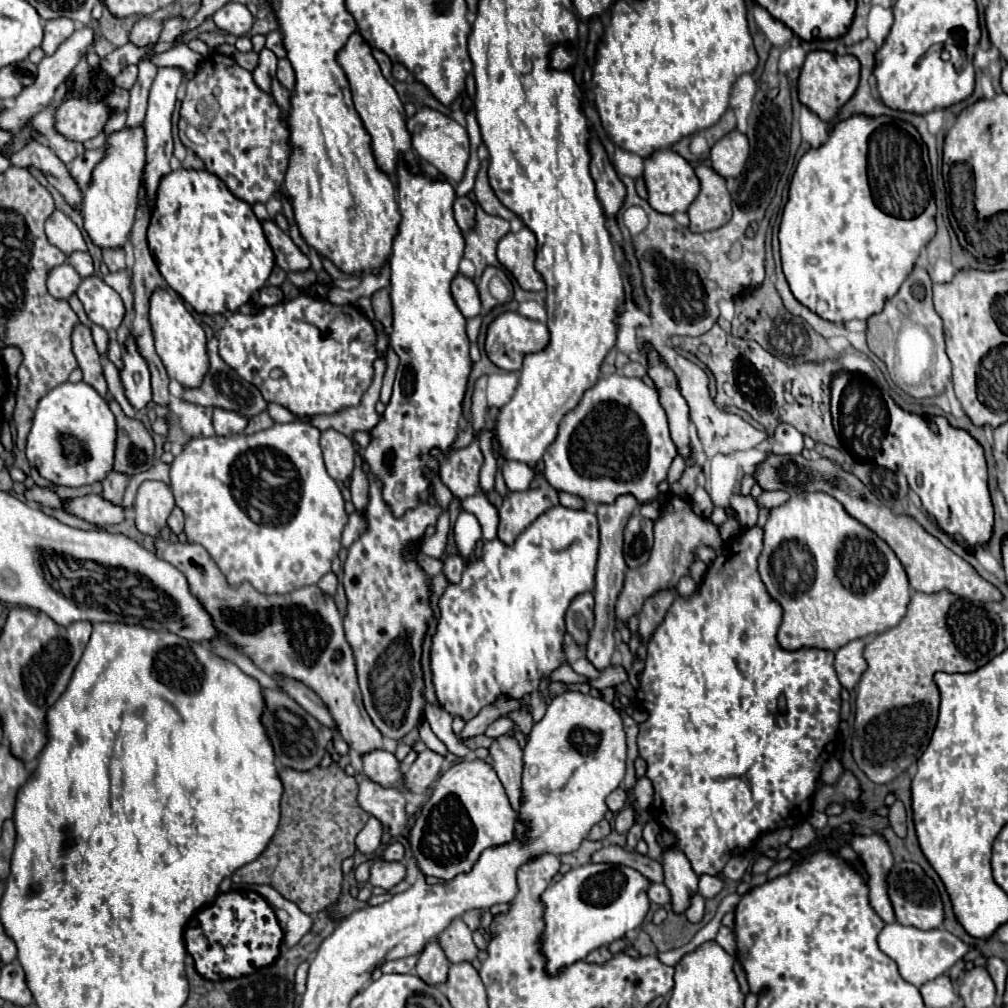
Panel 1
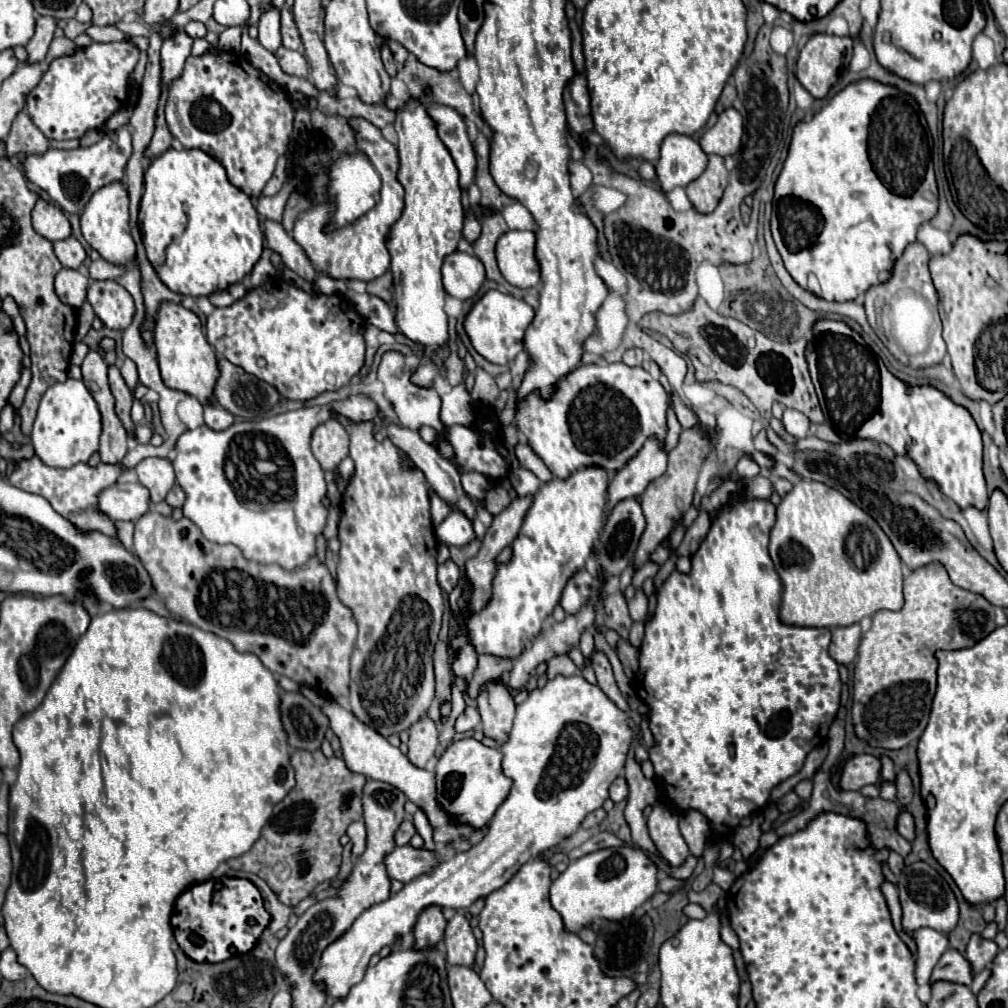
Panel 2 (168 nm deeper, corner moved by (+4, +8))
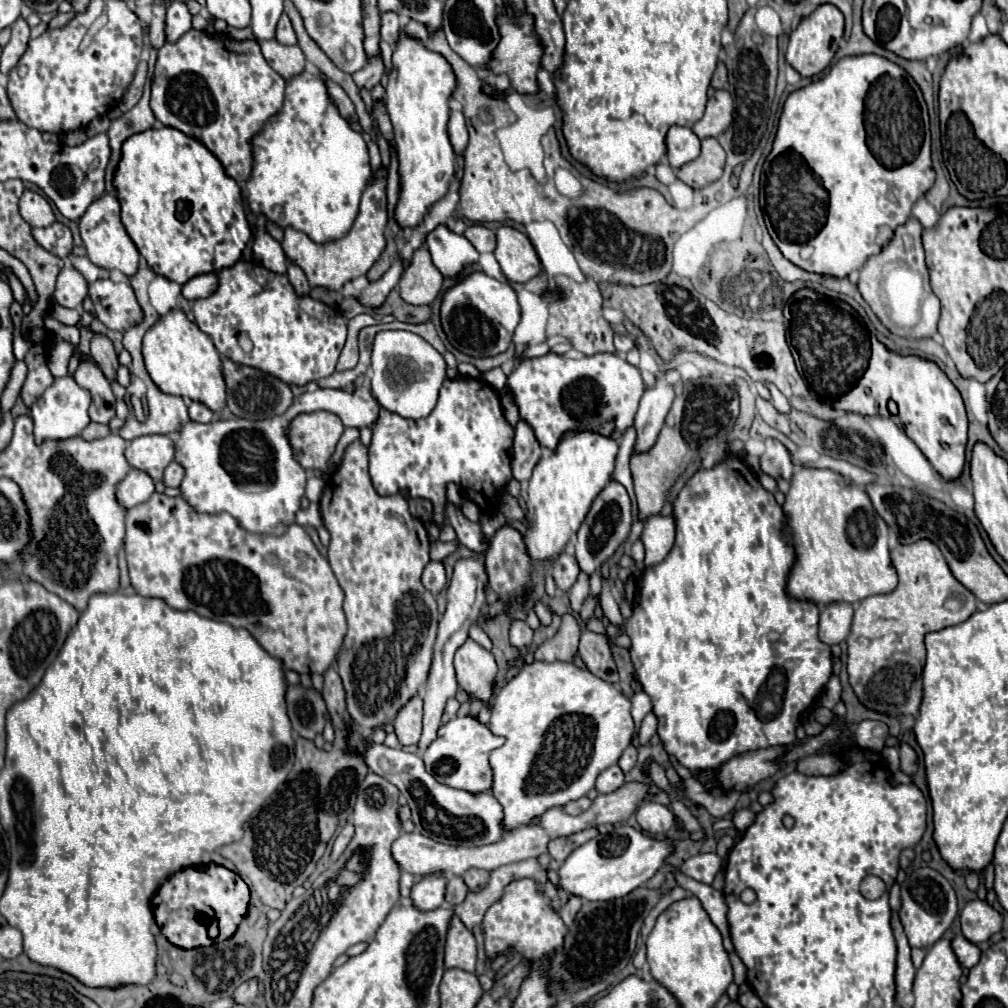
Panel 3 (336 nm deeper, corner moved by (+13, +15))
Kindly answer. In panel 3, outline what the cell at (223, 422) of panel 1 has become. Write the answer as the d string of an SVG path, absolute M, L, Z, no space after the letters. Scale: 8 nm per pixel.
M192 402L190 408L188 408L188 414L194 422L210 422L212 416L214 416L214 412L210 408L206 408L204 404L200 404L200 402Z

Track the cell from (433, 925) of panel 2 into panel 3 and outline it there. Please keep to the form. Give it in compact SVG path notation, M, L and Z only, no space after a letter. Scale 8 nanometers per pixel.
M442 872L426 874L412 886L412 900L420 910L432 910L444 904L446 878Z

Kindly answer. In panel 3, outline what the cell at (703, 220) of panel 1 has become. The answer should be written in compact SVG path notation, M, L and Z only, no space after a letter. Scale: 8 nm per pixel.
M704 138L702 140L702 154L696 160L680 166L676 170L676 176L692 188L704 188L722 176L724 162L726 162L726 152L718 144L718 140Z

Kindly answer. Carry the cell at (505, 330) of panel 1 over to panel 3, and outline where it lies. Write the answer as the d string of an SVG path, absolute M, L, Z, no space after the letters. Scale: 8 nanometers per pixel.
M472 272L444 292L440 306L440 322L446 338L456 350L472 358L496 356L510 346L512 334L520 322L520 306L516 300L516 292L508 282L498 282L484 272Z

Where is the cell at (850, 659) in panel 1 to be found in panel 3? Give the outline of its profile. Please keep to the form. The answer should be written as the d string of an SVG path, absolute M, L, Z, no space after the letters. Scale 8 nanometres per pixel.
M832 602L822 606L820 610L820 624L818 624L818 638L826 644L840 644L852 626L852 606L848 602Z

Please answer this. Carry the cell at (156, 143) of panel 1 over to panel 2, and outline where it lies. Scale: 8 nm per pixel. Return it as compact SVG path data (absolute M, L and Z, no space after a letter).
M175 31L171 37L163 41L161 47L161 87L167 87L171 81L179 79L183 73L183 65L191 53L193 39L183 31Z

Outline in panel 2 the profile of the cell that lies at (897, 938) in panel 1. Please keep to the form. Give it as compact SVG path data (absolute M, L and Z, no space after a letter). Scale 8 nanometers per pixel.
M921 927L917 931L911 931L909 935L911 935L911 939L917 945L917 951L913 955L915 979L917 979L919 985L927 985L933 967L937 965L937 961L941 959L941 955L949 947L947 935L941 933L941 931L929 929L929 927Z

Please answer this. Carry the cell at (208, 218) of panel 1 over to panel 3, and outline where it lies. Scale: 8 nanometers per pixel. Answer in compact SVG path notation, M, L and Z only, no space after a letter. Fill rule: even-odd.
M168 126L132 134L122 144L122 158L118 162L112 182L118 192L118 202L122 206L122 224L156 274L184 284L196 274L228 268L242 258L242 250L246 248L252 230L242 206L240 186L234 178L226 174L220 160L208 148L204 148L200 140L190 138L180 130ZM178 204L186 204L190 212L188 220L184 222L176 218Z

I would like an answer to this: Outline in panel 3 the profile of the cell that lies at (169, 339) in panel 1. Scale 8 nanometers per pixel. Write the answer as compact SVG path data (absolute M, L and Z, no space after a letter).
M182 310L168 312L144 334L142 354L152 382L164 394L188 396L190 400L206 404L212 412L226 408L226 382L222 376L220 354L212 340L196 324L192 324Z

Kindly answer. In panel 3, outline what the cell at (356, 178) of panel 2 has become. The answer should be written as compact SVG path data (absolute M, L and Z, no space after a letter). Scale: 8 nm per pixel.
M322 72L290 76L282 110L264 122L250 144L254 164L244 186L250 212L264 214L280 228L302 230L316 244L348 234L372 170L362 134L340 116Z

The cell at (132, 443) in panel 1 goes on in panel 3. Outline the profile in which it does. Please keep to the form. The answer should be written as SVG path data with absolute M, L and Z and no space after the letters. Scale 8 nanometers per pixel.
M94 334L92 342L90 342L90 356L96 360L96 364L100 366L100 370L106 374L108 380L116 378L116 368L118 368L118 356L114 352L112 340L104 334Z

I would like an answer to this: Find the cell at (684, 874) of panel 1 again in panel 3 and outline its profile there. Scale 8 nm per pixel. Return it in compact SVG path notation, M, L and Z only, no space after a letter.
M658 802L642 804L636 812L636 820L640 828L652 836L664 836L670 828L676 826L676 816L666 806Z

